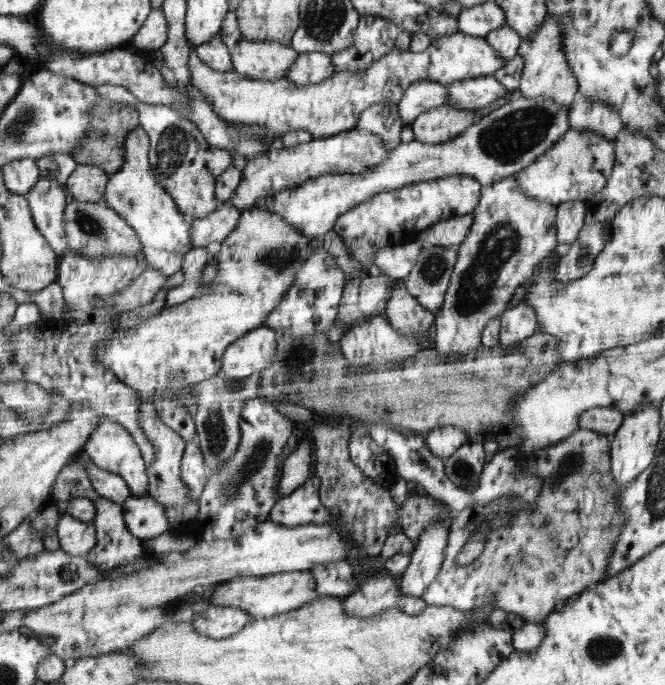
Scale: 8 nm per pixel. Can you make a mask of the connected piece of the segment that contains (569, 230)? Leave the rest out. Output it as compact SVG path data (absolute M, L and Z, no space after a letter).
M572 200L557 205L557 224L558 242L573 244L579 238L579 232L584 224L586 203L583 201Z

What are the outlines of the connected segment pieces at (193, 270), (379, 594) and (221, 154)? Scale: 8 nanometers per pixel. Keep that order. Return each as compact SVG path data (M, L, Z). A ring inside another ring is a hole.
M216 246L204 247L202 249L192 248L186 254L183 262L184 280L182 284L171 288L166 295L164 308L176 306L183 302L190 301L201 289L201 276L207 263L213 258L213 253L217 252Z
M385 571L373 573L362 586L358 586L352 594L344 598L346 612L360 618L373 617L392 607L412 616L422 612L428 604L421 598L405 595L399 581Z
M140 104L140 126L152 134L150 164L156 180L174 199L180 212L190 219L204 218L221 204L215 195L215 178L232 164L230 151L219 149L203 137L190 120L181 117L169 106Z

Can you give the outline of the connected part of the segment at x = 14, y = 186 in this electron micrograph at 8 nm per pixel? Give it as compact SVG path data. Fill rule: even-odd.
M23 159L1 168L6 188L17 195L27 195L40 178L38 161Z

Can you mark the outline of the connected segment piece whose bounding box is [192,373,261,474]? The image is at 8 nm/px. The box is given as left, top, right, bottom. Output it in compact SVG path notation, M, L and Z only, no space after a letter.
M255 373L246 378L242 382L240 391L236 392L232 391L229 380L225 380L221 374L217 374L210 379L192 385L192 396L196 398L197 404L197 409L193 414L195 430L197 431L196 440L202 448L208 474L215 472L221 464L232 458L239 448L239 443L242 441L242 432L239 428L242 421L241 413L248 400L256 399L259 396L260 382L261 376Z

